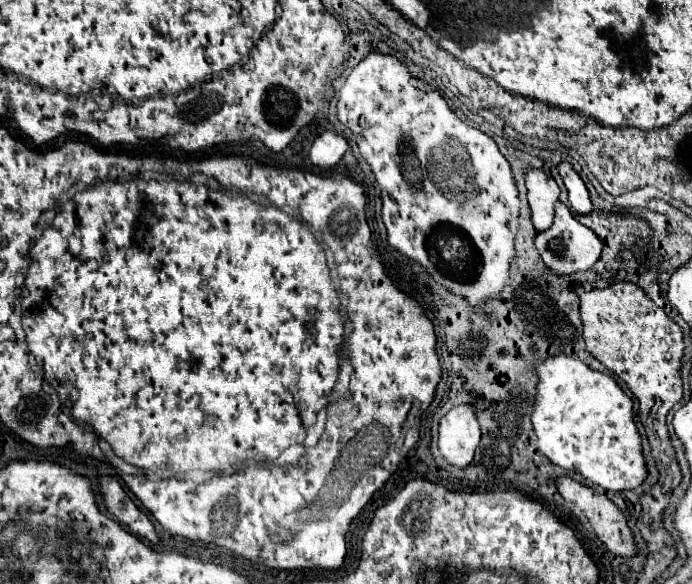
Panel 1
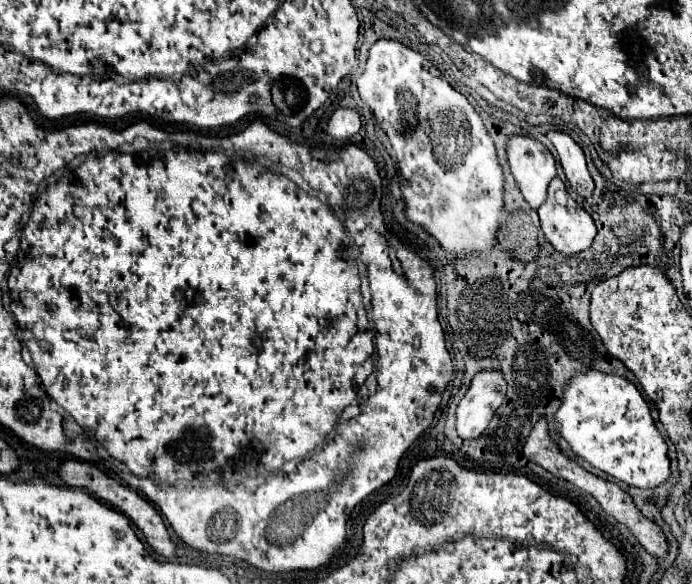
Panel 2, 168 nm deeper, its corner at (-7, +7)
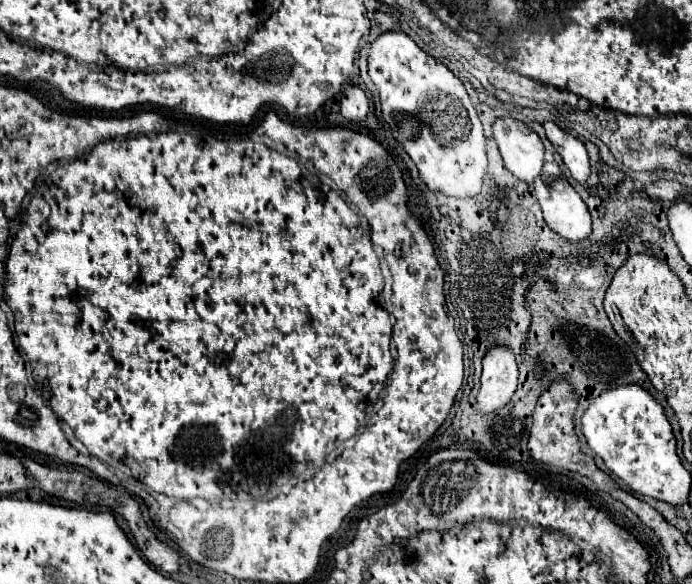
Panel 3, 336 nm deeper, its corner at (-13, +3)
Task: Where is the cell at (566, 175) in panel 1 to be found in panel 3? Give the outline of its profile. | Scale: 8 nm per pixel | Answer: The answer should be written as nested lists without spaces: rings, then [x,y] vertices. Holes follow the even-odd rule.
[[[543,122],[543,128],[545,128],[545,134],[551,140],[553,148],[561,154],[561,158],[563,158],[565,166],[569,168],[571,176],[579,184],[587,184],[589,174],[591,174],[591,164],[589,164],[589,156],[587,156],[587,150],[585,150],[583,142],[577,140],[575,136],[571,136],[569,132],[561,130],[553,122]]]

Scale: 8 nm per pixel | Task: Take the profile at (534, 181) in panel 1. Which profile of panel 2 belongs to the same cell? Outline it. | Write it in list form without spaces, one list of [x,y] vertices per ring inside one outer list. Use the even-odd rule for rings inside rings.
[[[513,134],[507,140],[507,162],[525,200],[531,208],[539,208],[545,202],[549,182],[557,176],[551,152],[539,140]]]

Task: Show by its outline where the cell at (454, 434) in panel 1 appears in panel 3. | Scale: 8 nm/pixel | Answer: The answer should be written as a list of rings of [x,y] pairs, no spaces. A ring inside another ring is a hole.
[[[493,348],[483,358],[481,390],[477,396],[477,410],[491,414],[505,404],[517,390],[517,364],[515,356],[507,348]]]

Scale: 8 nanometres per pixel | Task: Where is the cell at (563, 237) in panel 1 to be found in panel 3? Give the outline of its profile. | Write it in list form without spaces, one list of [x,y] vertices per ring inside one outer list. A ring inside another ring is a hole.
[[[547,160],[545,168],[541,172],[541,176],[535,180],[535,192],[543,210],[543,218],[545,224],[557,232],[561,238],[569,240],[569,242],[583,242],[589,234],[591,234],[591,214],[587,210],[587,204],[581,200],[581,196],[573,190],[573,186],[565,180],[561,168],[553,162]]]

